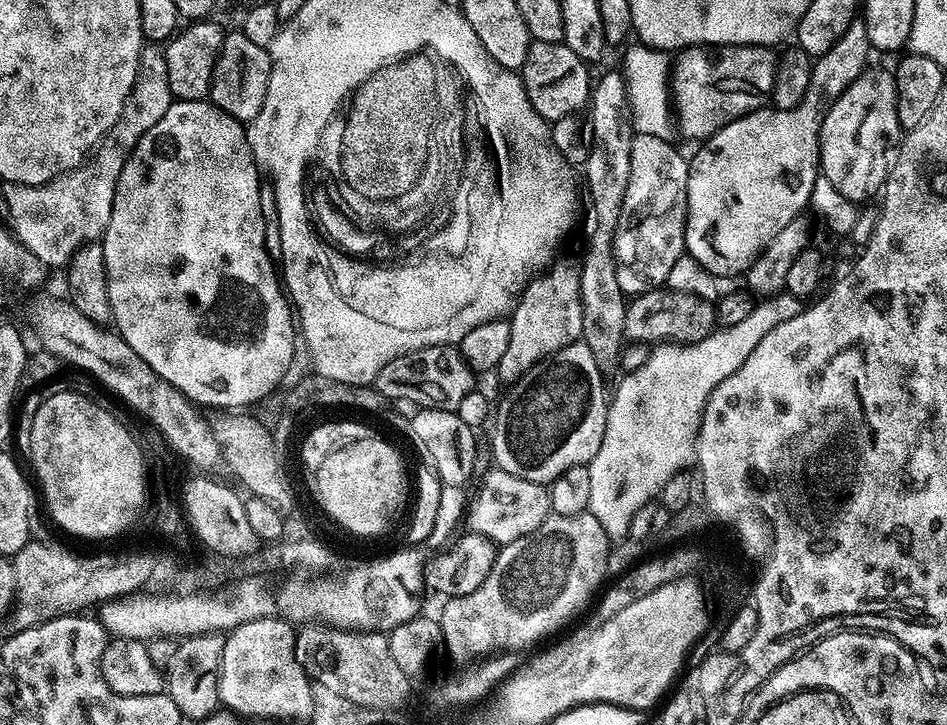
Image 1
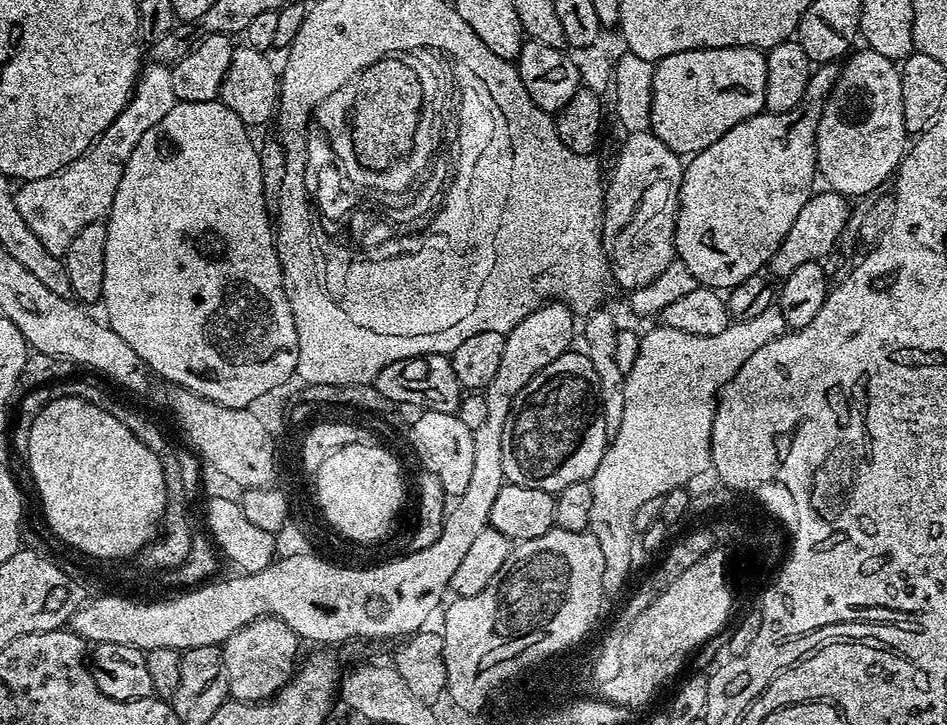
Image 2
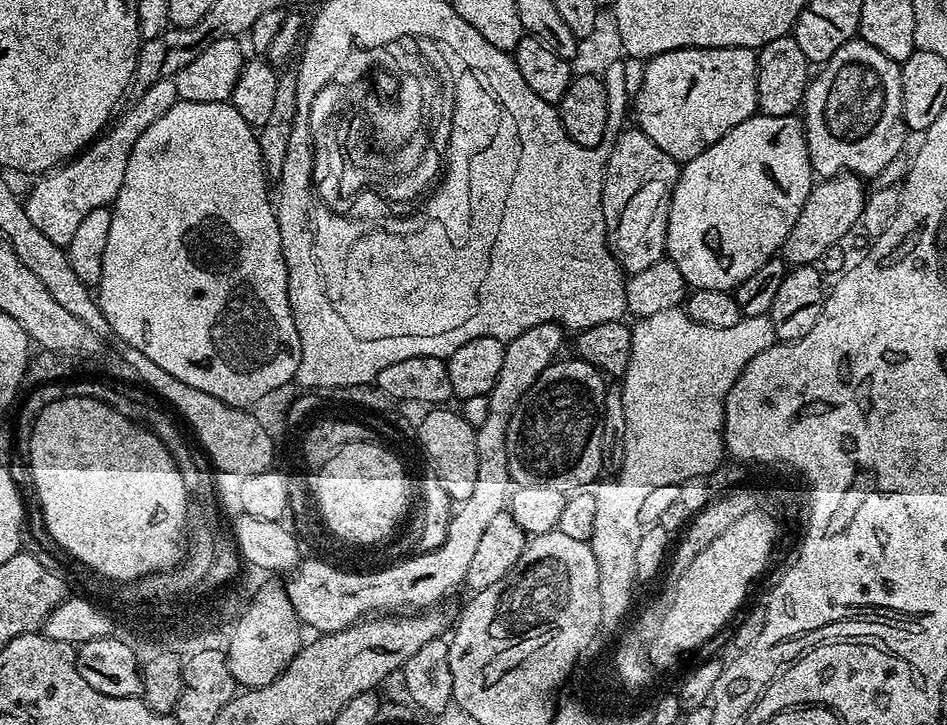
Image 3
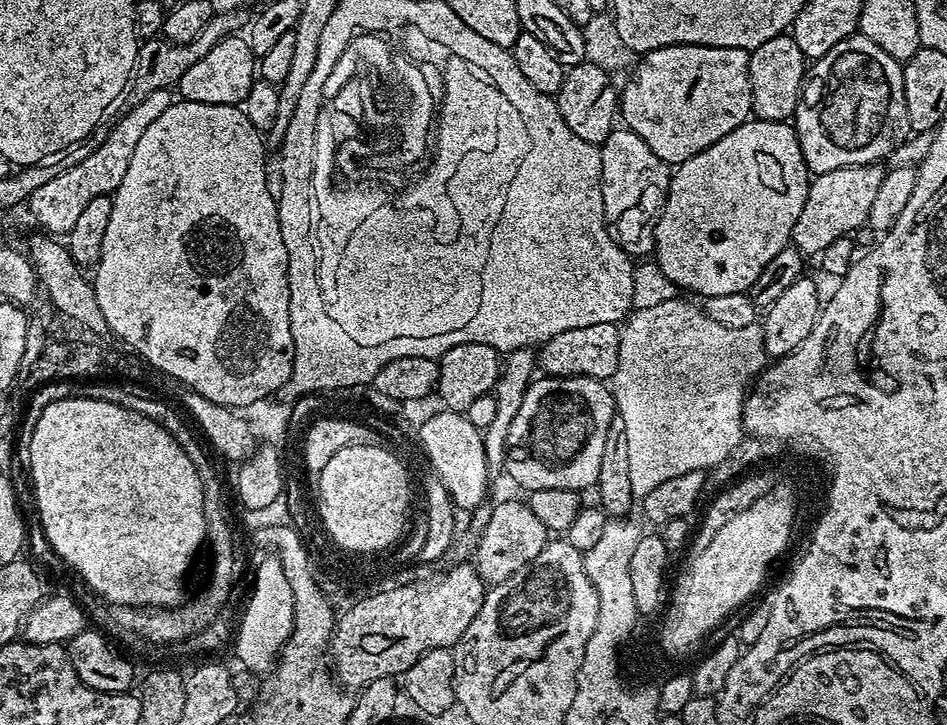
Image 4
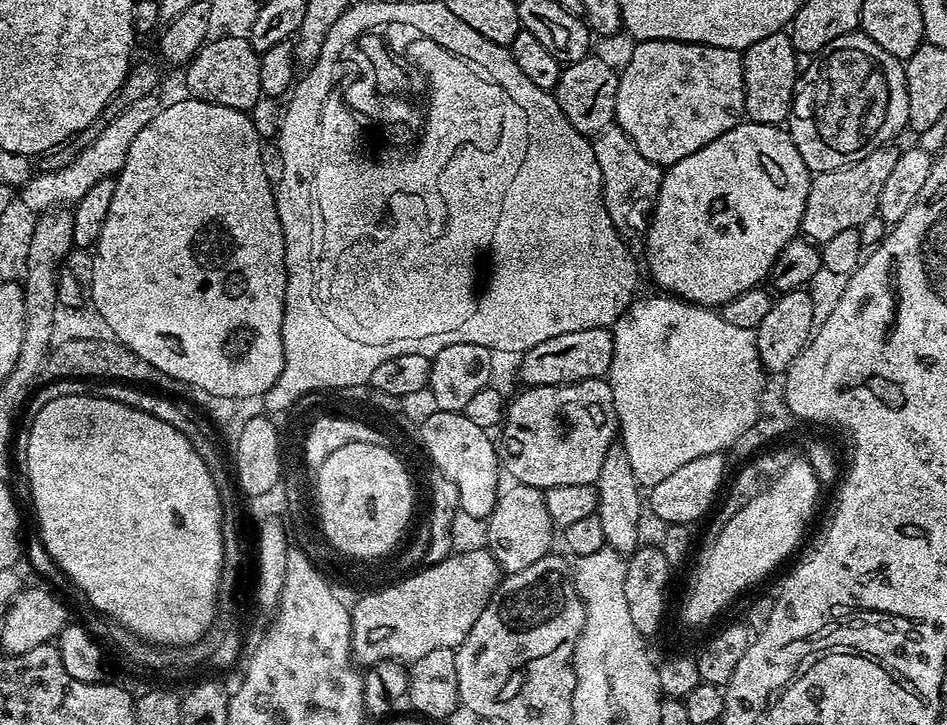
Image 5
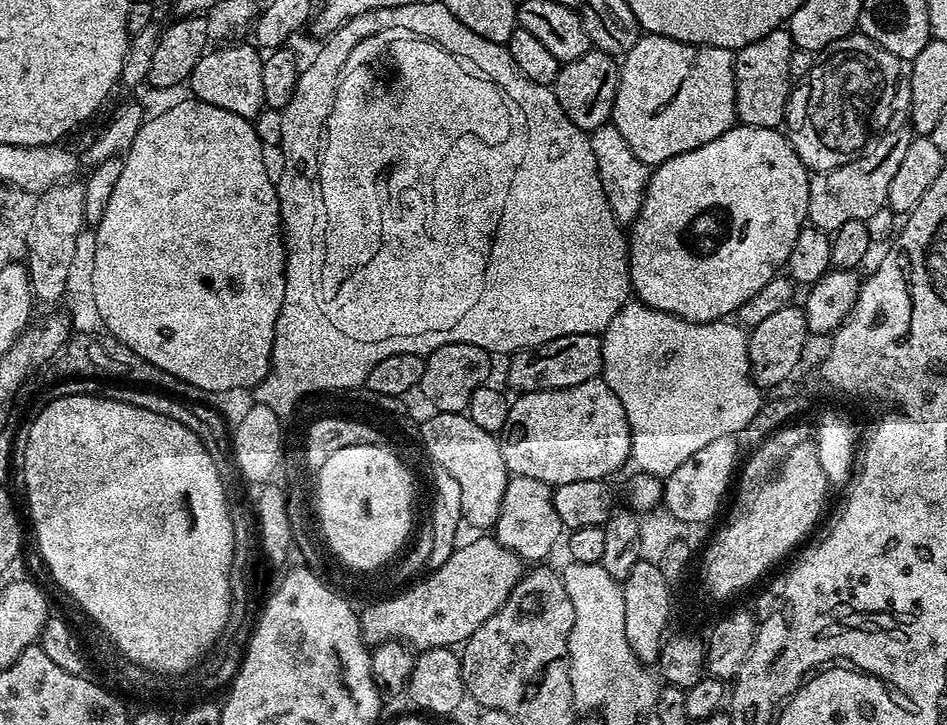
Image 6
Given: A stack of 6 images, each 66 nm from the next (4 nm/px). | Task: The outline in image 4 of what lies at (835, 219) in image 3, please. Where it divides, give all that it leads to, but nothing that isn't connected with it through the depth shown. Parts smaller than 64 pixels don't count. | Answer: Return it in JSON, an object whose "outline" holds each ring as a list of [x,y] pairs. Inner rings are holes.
{"outline":[[[877,162],[846,166],[813,175],[806,194],[806,206],[802,206],[798,222],[794,222],[791,247],[796,248],[805,257],[816,258],[822,250],[826,250],[826,246],[830,246],[830,242],[834,242],[834,238],[855,233],[855,228],[864,228],[885,171],[885,165]]]}

